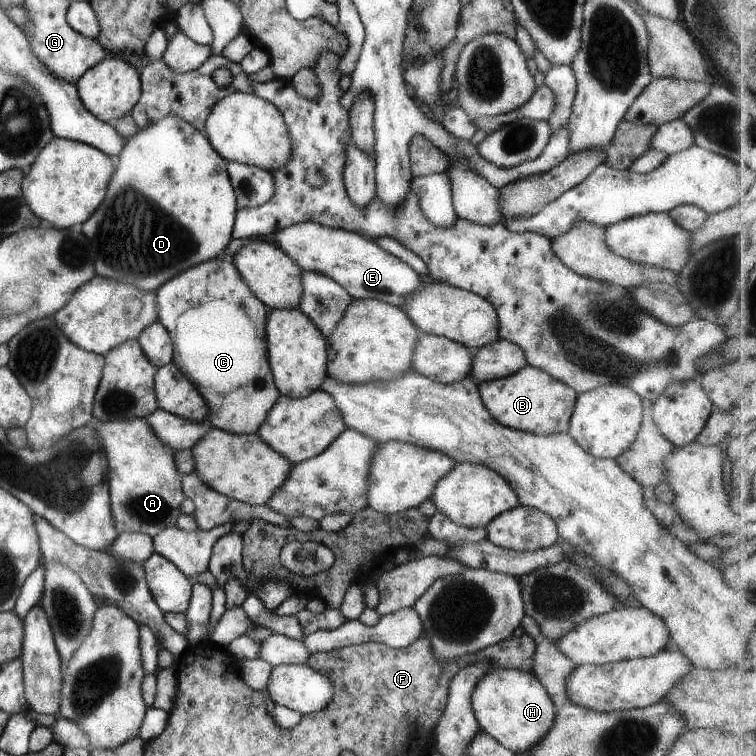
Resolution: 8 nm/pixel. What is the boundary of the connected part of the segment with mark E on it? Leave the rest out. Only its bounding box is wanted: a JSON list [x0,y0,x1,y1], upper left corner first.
[255,221,425,307]

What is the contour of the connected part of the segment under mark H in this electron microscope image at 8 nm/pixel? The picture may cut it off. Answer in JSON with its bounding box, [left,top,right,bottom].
[472,668,556,755]

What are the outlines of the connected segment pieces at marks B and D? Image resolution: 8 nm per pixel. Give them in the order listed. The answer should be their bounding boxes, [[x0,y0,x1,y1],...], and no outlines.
[[478,364,579,435],[78,115,238,292]]

